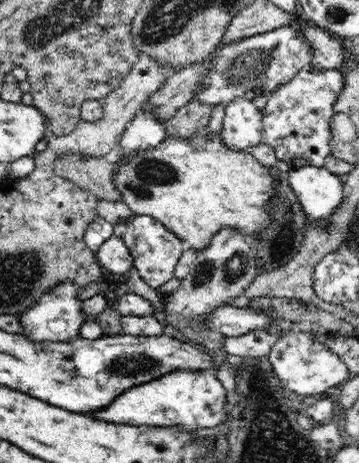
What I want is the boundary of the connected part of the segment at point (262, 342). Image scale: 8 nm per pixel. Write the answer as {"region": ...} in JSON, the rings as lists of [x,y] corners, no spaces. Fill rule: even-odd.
{"region":[[[281,329],[279,334],[268,334],[265,330],[253,330],[239,337],[224,337],[222,348],[231,355],[241,357],[261,357],[268,355],[272,345],[284,334]]]}

